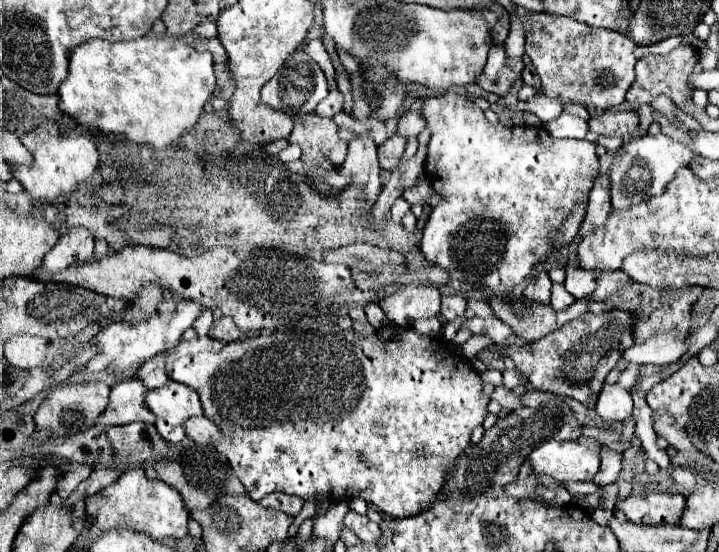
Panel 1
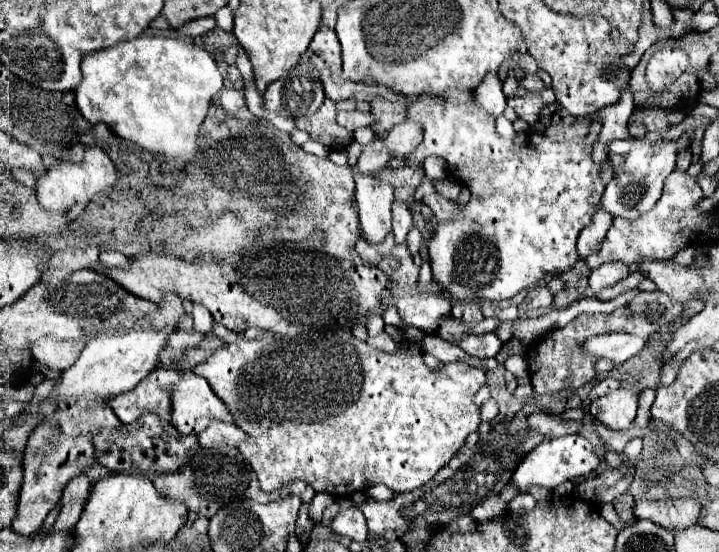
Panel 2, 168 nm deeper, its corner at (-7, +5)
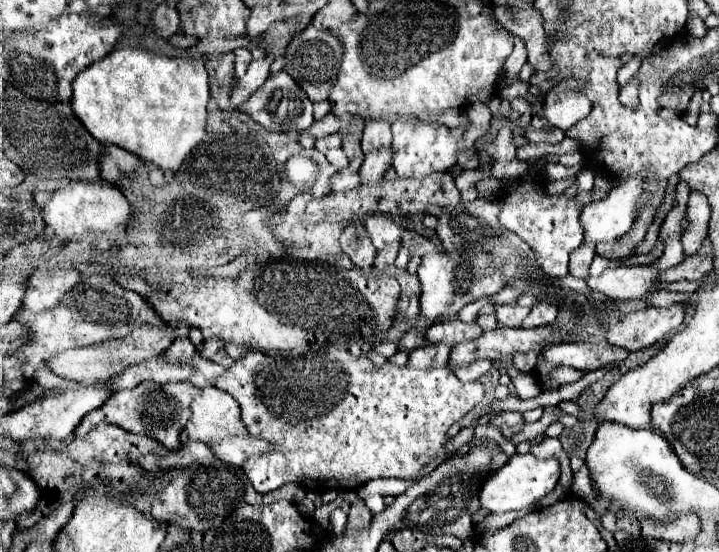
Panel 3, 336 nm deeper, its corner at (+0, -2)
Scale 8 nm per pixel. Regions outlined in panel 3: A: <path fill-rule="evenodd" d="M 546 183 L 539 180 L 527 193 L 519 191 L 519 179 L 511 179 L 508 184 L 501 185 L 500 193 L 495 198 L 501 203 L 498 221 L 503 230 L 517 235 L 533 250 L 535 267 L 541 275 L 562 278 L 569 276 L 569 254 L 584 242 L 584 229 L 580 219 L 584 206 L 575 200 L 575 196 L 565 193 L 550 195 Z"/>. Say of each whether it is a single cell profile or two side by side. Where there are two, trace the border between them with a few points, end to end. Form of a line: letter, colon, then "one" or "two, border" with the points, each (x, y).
A: one

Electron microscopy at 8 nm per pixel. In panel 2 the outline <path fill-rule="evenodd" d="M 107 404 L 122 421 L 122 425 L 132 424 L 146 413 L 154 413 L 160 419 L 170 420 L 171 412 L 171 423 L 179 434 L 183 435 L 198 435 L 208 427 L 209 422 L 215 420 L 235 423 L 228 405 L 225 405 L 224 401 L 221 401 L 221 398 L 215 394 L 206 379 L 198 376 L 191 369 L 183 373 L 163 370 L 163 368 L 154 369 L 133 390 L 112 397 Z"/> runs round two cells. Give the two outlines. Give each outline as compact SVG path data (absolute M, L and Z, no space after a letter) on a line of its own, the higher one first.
M154 369L133 390L112 397L107 404L122 421L122 425L132 424L146 413L154 413L160 419L170 420L170 392L180 377L181 373L175 370Z
M189 369L170 392L173 426L179 434L200 434L209 422L235 423L232 412L210 387L210 383Z

